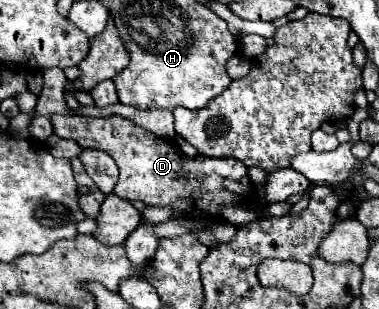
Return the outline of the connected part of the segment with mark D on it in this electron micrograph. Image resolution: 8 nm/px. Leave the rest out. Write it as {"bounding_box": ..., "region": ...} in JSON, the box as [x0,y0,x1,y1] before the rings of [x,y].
{"bounding_box":[50,115,254,221],"region":[[[50,115],[54,135],[60,139],[72,139],[82,149],[106,151],[120,169],[120,181],[114,193],[128,201],[144,201],[158,207],[174,207],[174,219],[206,219],[218,221],[220,207],[226,203],[250,201],[254,185],[246,175],[246,165],[238,159],[208,159],[208,157],[186,157],[174,141],[156,137],[154,133],[138,127],[134,121],[120,115],[110,117],[82,117],[82,115]]]}

